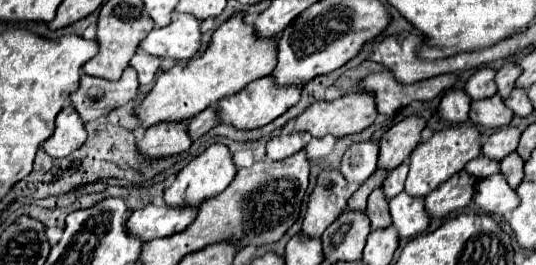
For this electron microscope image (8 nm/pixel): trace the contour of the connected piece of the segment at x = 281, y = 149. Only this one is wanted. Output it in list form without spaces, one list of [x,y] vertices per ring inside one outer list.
[[[287,133],[287,135],[279,135],[269,139],[267,143],[267,157],[277,161],[277,159],[285,159],[293,153],[297,153],[299,149],[303,149],[311,139],[311,133]]]

